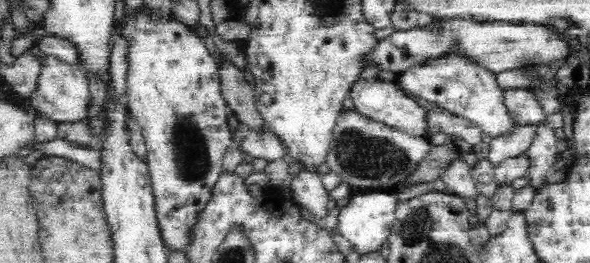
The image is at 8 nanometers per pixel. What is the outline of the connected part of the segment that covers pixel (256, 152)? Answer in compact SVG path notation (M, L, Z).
M266 127L261 132L248 131L242 140L242 151L254 158L265 158L268 163L287 158L288 153L286 145Z

